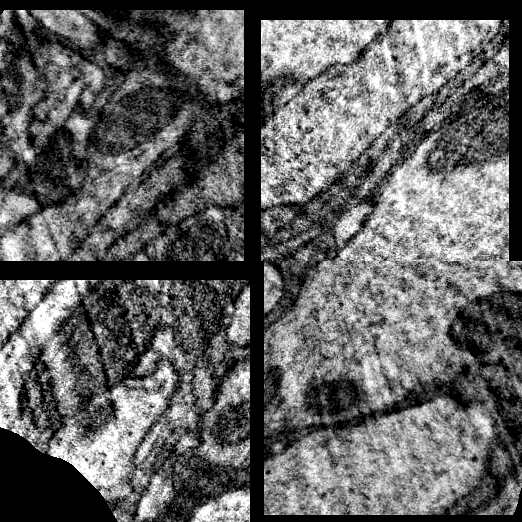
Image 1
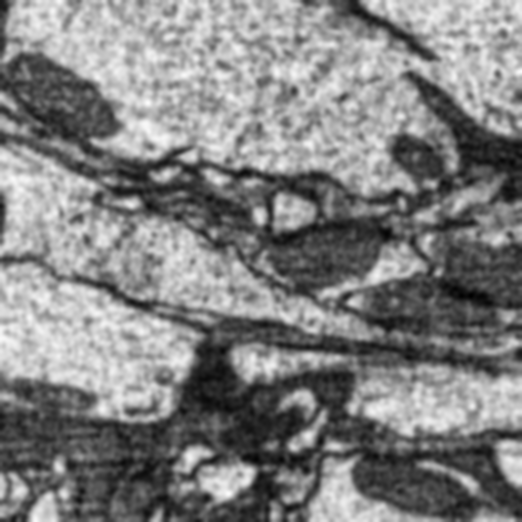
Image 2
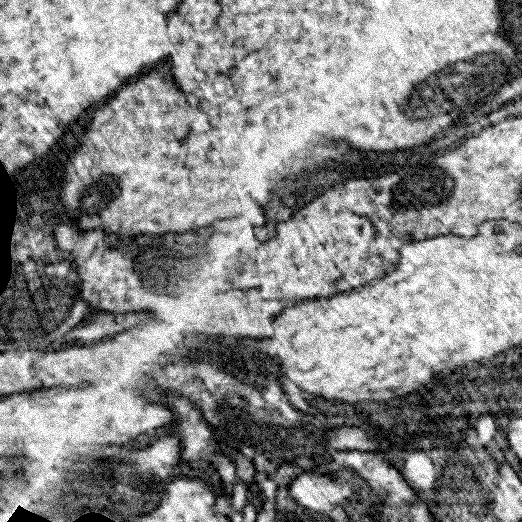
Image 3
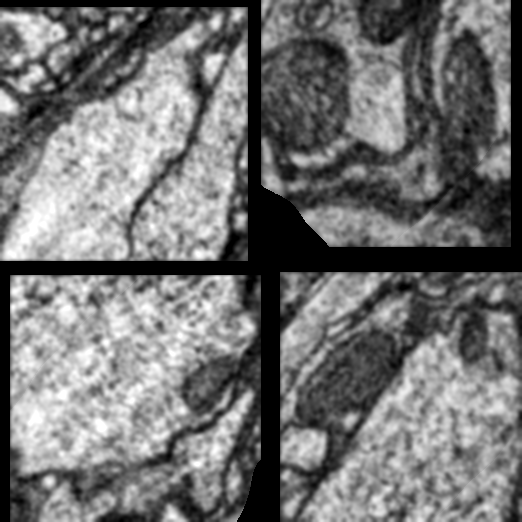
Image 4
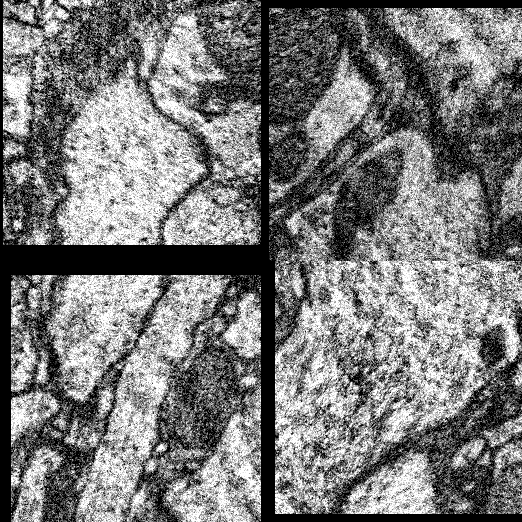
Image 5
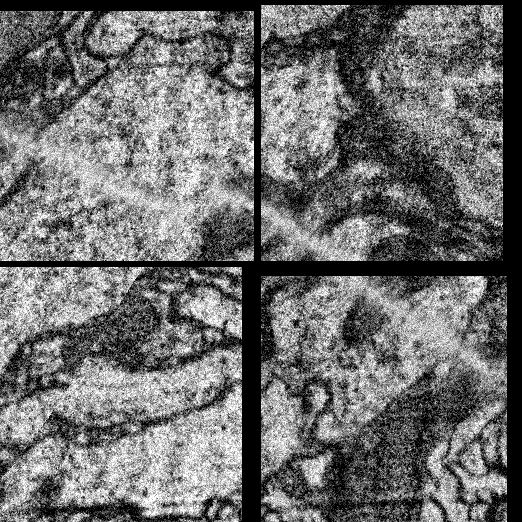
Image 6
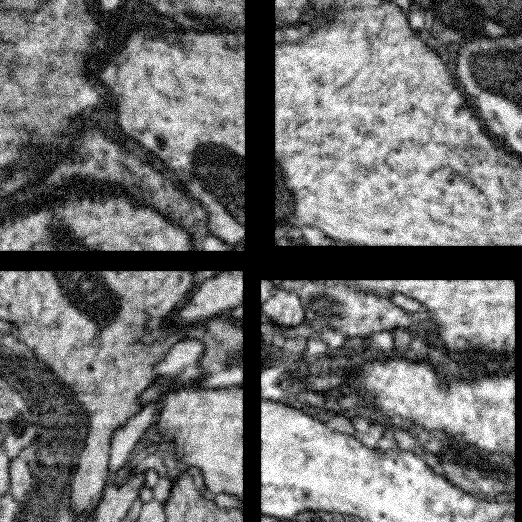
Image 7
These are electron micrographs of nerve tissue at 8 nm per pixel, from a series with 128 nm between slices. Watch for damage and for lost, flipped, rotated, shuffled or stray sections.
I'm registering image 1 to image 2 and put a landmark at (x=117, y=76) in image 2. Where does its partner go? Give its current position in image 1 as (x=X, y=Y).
(x=442, y=210)

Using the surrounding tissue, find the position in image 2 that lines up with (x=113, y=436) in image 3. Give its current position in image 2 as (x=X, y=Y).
(x=417, y=427)

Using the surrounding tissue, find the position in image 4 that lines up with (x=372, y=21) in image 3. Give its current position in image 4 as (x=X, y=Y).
(x=85, y=400)

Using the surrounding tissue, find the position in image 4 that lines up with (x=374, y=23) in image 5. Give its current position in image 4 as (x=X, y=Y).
(x=353, y=169)

